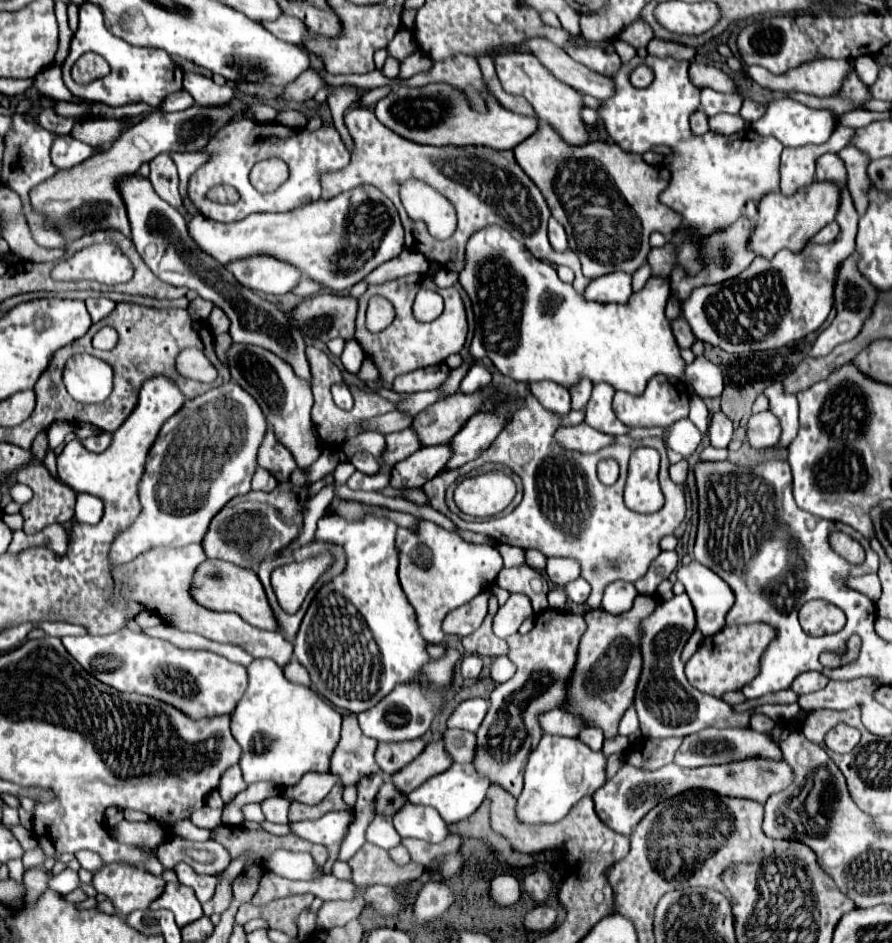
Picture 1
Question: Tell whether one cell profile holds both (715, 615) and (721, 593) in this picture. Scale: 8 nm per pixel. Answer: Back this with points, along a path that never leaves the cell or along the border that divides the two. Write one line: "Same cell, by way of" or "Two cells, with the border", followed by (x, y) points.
Same cell, by way of (720, 605)

